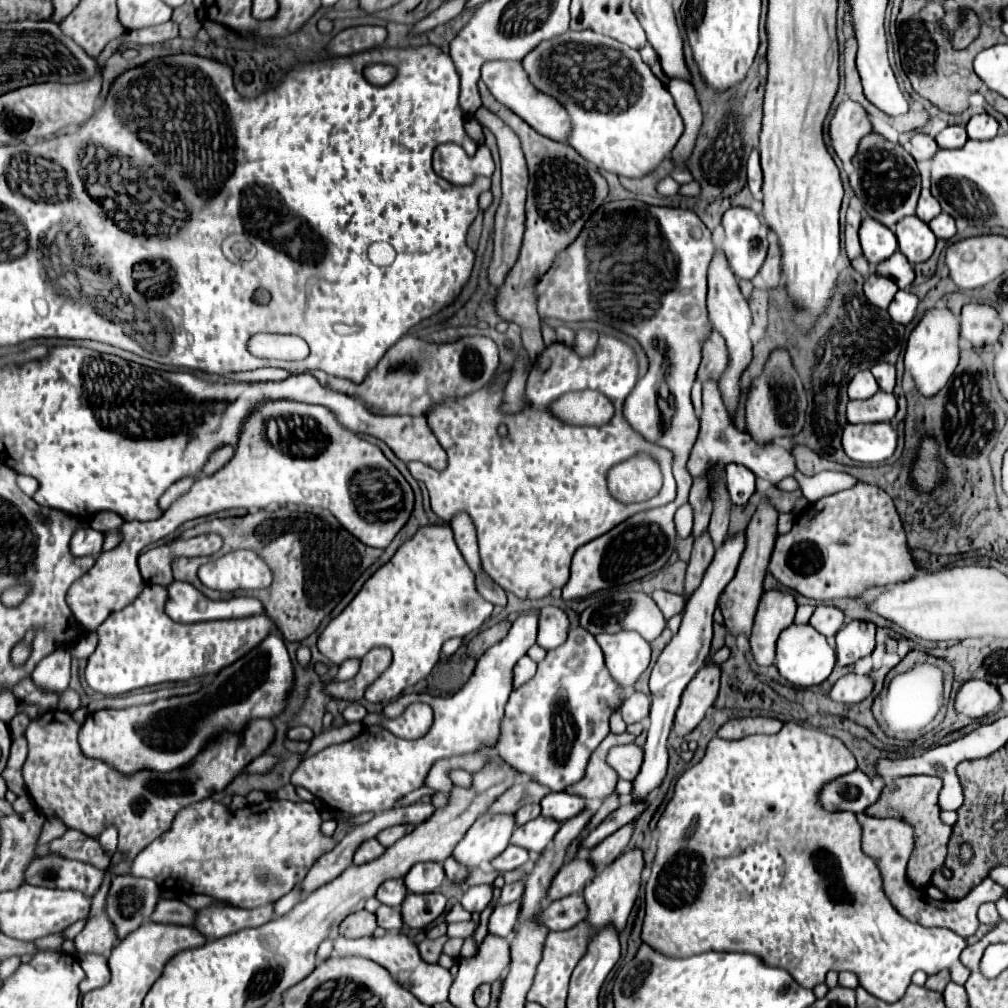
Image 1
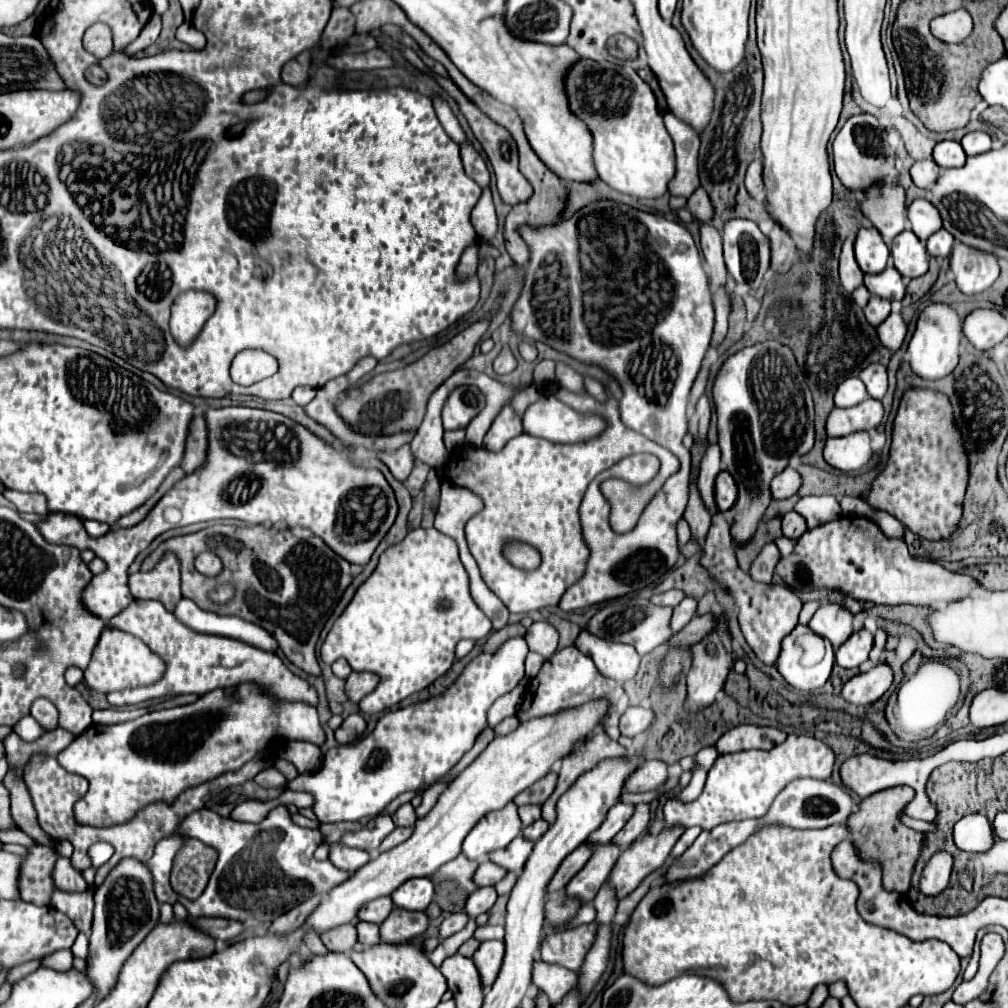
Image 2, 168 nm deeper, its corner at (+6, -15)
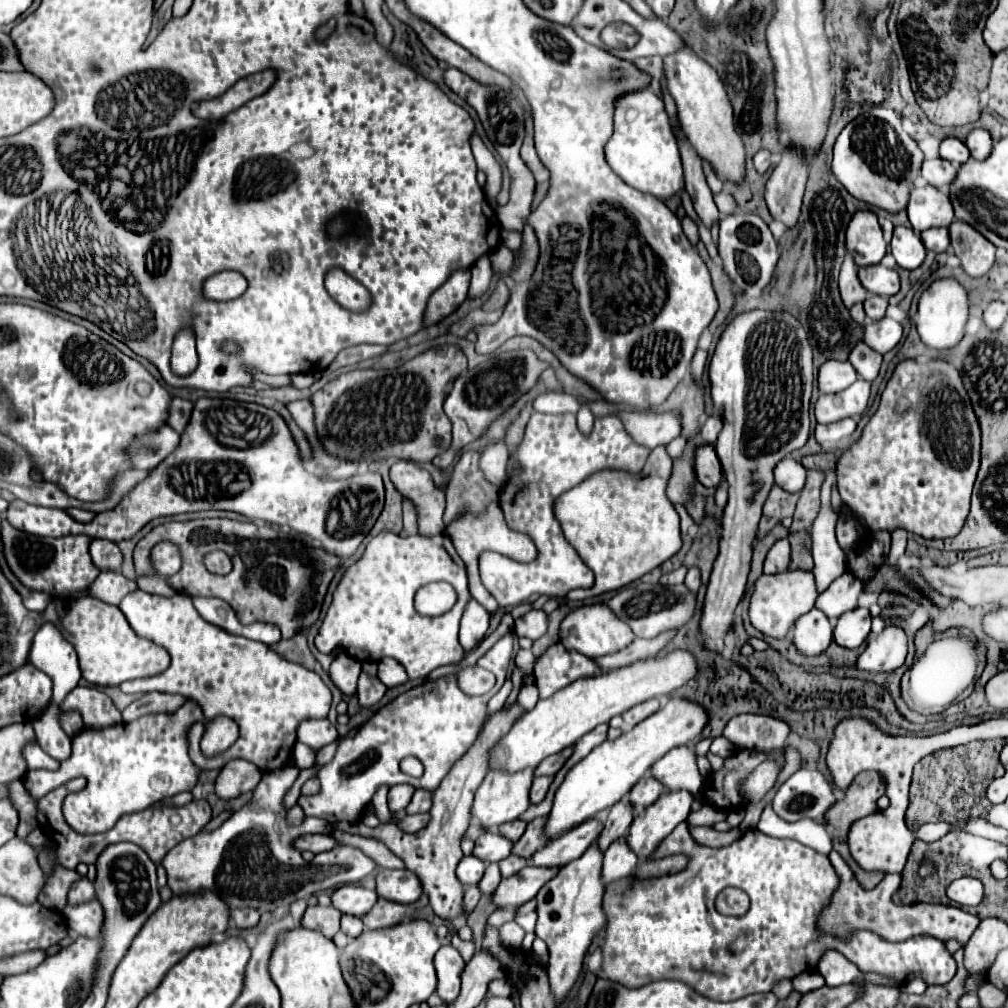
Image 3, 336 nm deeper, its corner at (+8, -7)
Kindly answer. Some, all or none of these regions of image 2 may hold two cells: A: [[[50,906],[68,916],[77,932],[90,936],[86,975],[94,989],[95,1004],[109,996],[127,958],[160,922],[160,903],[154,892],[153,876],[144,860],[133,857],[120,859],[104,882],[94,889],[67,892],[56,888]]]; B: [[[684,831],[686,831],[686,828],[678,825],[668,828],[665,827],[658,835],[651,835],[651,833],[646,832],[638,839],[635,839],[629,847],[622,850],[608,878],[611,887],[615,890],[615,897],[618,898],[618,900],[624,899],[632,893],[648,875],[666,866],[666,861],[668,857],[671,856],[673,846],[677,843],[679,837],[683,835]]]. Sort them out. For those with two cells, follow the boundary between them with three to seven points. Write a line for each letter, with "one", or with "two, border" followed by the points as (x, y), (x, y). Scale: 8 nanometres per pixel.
A: two, border (93, 889), (93, 918), (89, 934)
B: one

